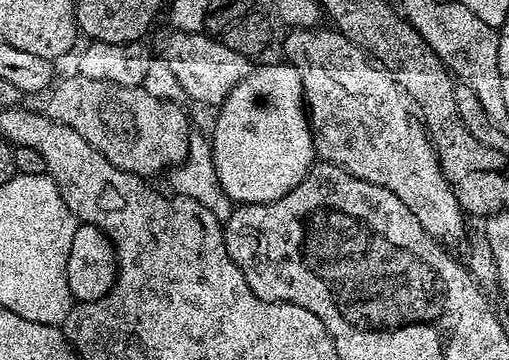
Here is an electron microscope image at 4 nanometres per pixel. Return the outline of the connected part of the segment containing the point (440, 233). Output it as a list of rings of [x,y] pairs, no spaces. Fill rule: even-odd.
[[[332,27],[298,28],[290,33],[285,40],[284,59],[299,70],[309,129],[313,131],[314,153],[324,163],[339,166],[355,178],[391,190],[408,206],[411,214],[419,218],[423,230],[427,230],[427,234],[442,245],[450,246],[461,235],[464,237],[467,232],[466,213],[462,211],[460,202],[450,187],[450,181],[441,173],[437,151],[429,141],[424,124],[411,111],[393,77],[374,63],[359,46],[355,46],[355,42],[346,38],[345,33]]]

